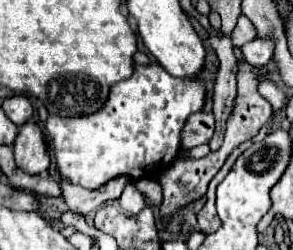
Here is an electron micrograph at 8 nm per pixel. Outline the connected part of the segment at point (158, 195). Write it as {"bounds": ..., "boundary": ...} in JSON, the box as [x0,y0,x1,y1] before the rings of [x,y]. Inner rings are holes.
{"bounds":[137,178,163,206],"boundary":[[[141,178],[141,180],[137,180],[137,188],[147,196],[147,200],[153,206],[161,206],[161,202],[163,202],[163,190],[161,190],[161,186],[155,180]]]}

